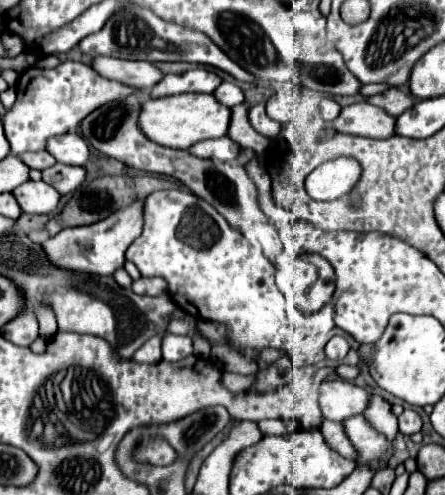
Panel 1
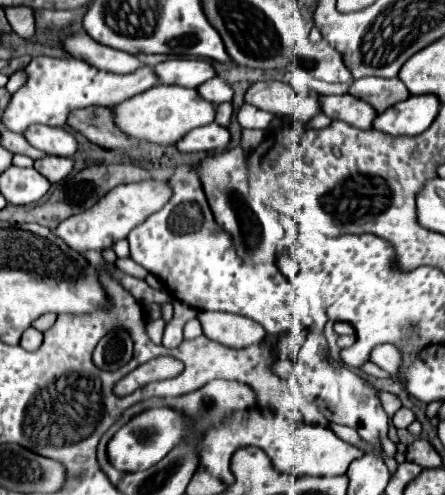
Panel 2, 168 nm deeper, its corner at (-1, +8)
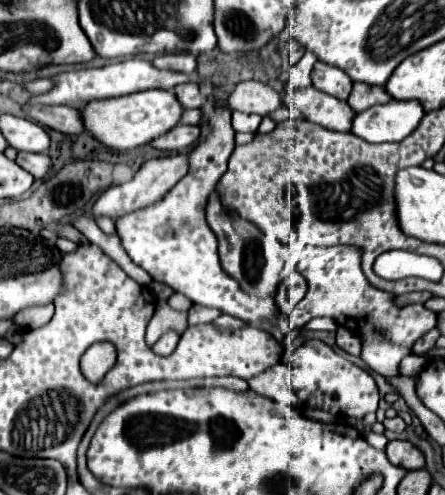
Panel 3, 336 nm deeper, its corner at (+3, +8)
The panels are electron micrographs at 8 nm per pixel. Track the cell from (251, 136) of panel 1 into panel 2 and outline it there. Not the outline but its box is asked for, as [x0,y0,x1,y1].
[216,102,232,126]

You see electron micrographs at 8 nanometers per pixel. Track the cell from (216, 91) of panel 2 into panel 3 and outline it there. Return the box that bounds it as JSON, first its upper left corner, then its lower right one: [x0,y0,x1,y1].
[174,82,206,108]

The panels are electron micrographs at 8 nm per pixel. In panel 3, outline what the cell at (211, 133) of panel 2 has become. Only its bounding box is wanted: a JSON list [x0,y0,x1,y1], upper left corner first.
[152,124,200,152]

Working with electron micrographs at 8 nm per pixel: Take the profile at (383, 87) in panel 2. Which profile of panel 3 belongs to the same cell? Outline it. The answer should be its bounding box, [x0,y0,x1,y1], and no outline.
[348,82,392,112]

